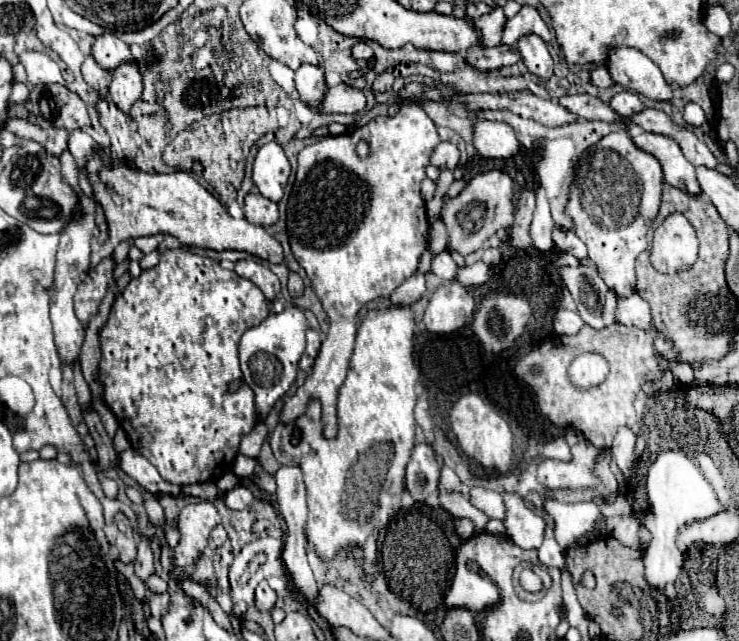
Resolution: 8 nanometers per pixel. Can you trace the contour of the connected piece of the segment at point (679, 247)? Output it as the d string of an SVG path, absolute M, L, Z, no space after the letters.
M670 215L656 229L650 261L660 273L686 271L698 259L698 237L684 215Z

